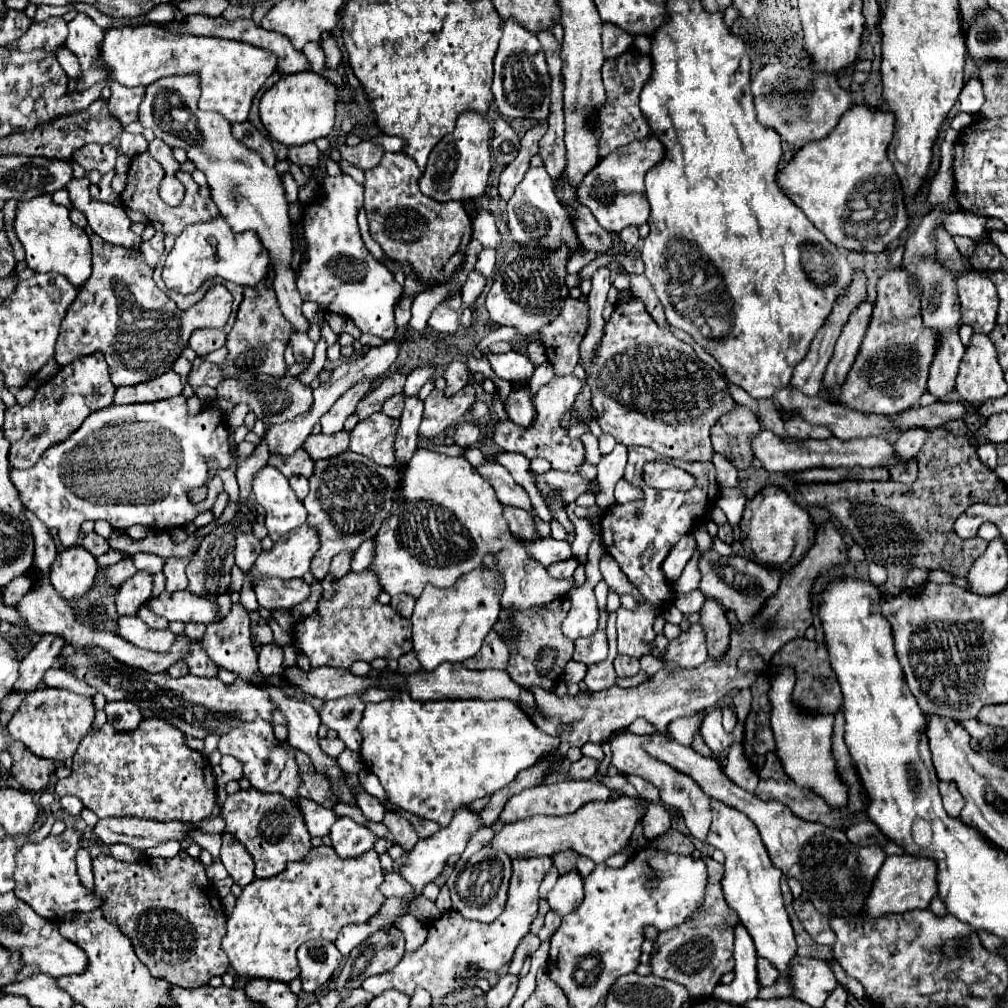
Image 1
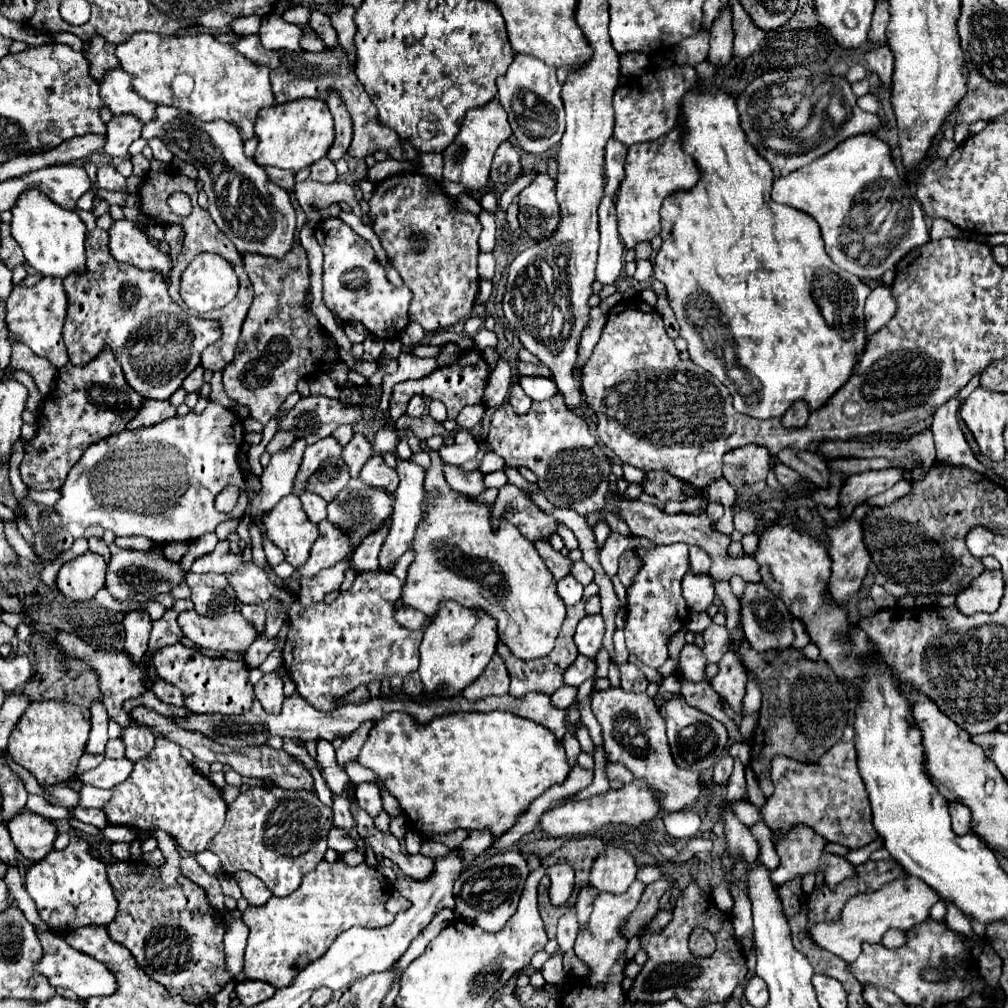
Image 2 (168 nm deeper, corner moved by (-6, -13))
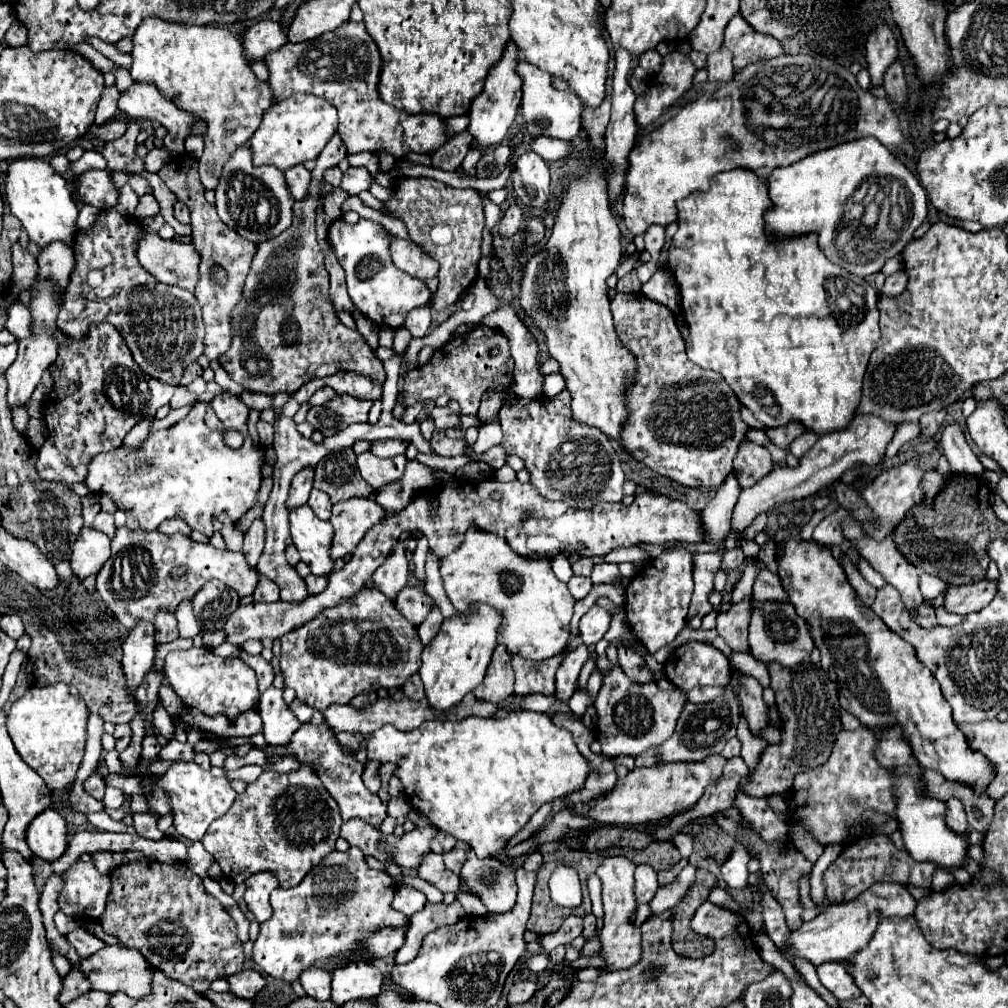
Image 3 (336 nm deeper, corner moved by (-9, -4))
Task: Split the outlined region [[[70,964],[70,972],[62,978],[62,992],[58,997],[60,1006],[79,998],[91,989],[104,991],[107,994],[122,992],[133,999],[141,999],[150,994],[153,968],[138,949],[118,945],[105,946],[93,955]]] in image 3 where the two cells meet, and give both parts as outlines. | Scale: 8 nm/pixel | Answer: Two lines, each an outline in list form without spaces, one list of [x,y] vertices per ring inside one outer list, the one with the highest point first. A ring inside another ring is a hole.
[[[118,945],[105,946],[93,955],[70,964],[71,968],[77,968],[77,971],[85,975],[91,989],[104,991],[107,994],[122,992],[133,999],[141,999],[150,994],[153,968],[138,949]]]
[[[70,968],[68,975],[62,978],[62,984],[62,992],[58,997],[60,1006],[66,1005],[69,1001],[91,991],[89,980],[86,979],[82,972],[77,971],[77,968]]]

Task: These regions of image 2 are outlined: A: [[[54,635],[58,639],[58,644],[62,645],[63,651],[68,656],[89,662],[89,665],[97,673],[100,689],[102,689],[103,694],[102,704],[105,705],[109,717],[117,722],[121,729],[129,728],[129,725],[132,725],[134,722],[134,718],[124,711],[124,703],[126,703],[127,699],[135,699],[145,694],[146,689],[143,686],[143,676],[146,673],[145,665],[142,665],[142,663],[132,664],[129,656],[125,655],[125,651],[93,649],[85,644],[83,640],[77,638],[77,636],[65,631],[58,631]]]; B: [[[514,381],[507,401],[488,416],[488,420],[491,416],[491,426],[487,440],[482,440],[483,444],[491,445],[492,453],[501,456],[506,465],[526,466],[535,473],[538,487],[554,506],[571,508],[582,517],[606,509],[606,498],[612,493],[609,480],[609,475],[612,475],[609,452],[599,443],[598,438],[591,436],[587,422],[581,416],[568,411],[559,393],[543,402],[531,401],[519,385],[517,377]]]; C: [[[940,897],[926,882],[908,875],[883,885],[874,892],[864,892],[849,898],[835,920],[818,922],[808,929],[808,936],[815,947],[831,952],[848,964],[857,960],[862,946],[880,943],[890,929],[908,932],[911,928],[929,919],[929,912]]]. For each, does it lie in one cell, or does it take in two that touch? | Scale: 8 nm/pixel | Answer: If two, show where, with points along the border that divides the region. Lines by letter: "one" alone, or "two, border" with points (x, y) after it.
A: one
B: two, border (507, 400), (518, 413), (525, 412), (532, 401)
C: one

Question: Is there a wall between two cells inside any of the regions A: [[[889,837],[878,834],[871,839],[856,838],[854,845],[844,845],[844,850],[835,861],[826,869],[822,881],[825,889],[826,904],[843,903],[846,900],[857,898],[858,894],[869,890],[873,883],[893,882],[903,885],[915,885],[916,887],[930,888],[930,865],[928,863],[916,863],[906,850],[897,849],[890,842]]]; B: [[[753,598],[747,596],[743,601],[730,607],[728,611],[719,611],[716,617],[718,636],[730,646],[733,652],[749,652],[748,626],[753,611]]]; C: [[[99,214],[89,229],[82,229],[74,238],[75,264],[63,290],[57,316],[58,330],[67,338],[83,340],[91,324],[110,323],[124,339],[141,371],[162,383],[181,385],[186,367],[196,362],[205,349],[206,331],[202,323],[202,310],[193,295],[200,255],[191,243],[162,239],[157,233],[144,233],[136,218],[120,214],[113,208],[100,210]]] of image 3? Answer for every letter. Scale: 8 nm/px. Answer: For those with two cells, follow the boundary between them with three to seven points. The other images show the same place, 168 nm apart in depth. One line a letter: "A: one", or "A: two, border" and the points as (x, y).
A: one
B: one
C: two, border (143, 233), (135, 243), (137, 260), (162, 282), (192, 292)

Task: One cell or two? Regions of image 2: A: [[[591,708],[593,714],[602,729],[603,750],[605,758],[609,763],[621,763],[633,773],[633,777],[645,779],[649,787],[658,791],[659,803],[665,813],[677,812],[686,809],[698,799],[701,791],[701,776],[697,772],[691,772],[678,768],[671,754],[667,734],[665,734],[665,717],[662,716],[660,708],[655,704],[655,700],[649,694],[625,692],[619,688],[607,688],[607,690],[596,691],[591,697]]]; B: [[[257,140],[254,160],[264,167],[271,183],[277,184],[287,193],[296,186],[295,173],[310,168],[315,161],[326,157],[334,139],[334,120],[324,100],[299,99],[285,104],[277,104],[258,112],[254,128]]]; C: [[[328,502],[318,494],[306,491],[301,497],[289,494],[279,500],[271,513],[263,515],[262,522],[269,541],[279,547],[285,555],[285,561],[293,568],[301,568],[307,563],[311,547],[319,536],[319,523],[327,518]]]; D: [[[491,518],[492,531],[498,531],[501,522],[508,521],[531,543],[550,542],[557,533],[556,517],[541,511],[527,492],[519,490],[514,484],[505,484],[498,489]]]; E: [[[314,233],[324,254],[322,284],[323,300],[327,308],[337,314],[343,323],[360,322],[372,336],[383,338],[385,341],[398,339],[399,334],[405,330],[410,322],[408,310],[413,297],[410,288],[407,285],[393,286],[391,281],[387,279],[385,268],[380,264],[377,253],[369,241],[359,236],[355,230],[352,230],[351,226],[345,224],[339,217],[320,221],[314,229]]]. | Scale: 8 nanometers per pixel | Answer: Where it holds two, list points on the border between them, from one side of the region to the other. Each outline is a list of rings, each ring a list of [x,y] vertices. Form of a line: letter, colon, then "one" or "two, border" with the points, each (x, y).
A: one
B: two, border (264, 167), (274, 166), (281, 170), (290, 170), (294, 173)
C: two, border (300, 497), (300, 504), (304, 513), (317, 525)
D: one
E: one

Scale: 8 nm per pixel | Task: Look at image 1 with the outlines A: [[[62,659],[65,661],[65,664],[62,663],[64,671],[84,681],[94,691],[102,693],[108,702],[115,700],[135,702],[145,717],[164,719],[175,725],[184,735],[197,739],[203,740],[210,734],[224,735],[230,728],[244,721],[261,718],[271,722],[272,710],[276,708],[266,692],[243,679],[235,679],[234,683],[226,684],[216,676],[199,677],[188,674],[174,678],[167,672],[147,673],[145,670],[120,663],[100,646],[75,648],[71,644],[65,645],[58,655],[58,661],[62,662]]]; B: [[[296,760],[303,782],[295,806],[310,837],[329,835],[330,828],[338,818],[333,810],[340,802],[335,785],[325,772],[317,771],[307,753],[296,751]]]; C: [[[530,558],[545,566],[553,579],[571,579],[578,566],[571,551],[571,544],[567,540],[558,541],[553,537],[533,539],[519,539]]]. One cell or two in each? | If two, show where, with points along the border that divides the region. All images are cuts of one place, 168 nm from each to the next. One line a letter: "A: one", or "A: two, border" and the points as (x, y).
A: one
B: two, border (300, 796), (314, 800), (332, 810)
C: two, border (572, 558), (558, 560), (545, 567)

